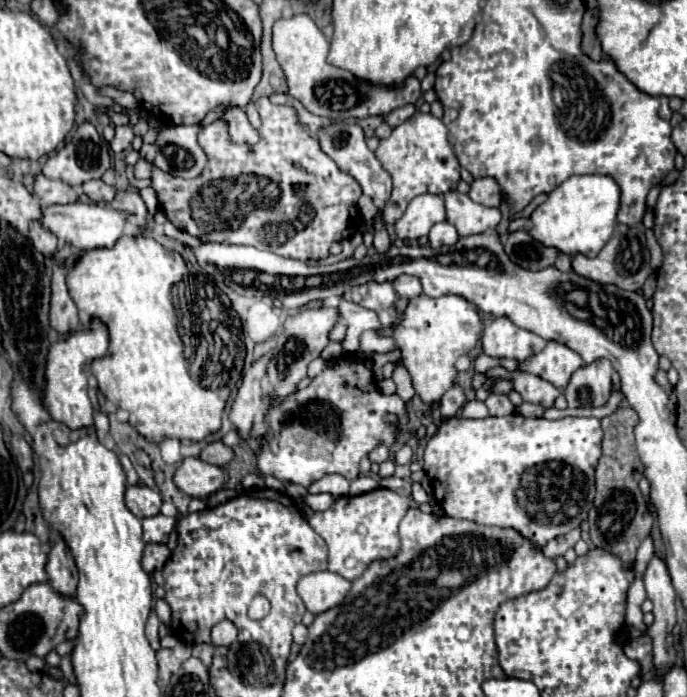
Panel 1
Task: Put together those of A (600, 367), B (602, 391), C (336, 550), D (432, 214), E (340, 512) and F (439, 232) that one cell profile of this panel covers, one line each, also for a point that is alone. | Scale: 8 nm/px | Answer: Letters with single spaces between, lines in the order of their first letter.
A B
C E
D
F

